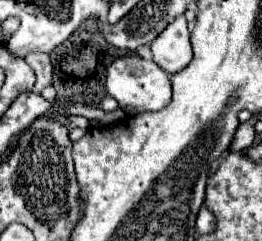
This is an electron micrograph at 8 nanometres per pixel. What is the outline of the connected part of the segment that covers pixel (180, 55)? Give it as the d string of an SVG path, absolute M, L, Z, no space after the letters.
M177 17L173 19L151 43L151 53L153 53L153 61L167 71L169 75L181 71L183 67L189 65L189 61L193 59L193 51L191 51L191 41L189 41L189 29L187 29L187 21L185 17Z

